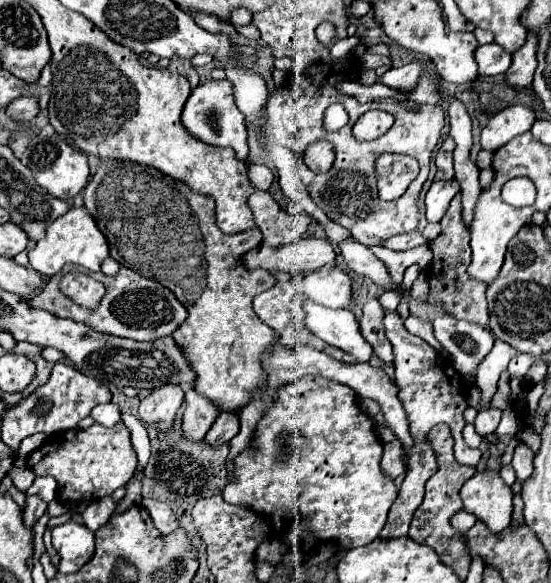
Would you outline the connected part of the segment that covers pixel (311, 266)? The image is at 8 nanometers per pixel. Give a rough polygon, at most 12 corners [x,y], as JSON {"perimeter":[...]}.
{"perimeter":[[326,239],[282,247],[260,245],[242,255],[248,271],[312,273],[334,265]]}

